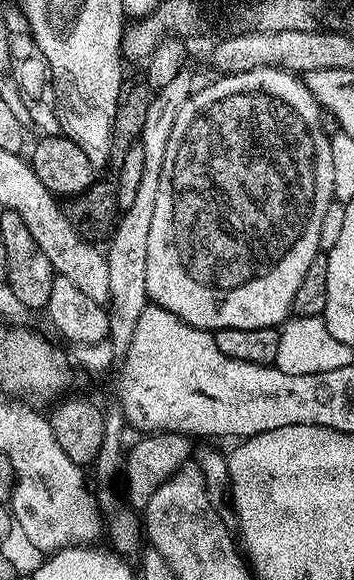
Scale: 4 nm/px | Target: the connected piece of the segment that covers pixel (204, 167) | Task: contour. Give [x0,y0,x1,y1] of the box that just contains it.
[145,68,335,330]

